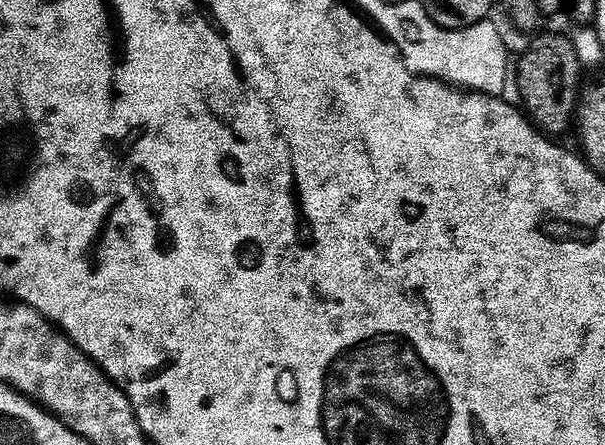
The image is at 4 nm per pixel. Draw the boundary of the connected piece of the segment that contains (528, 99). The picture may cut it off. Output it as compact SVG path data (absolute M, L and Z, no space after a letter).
M546 32L543 36L535 35L530 49L516 60L516 80L518 76L518 92L522 95L520 101L531 121L545 135L551 138L562 138L566 131L571 131L576 120L580 103L580 93L583 91L582 72L584 65L576 54L576 46L569 35L561 36L558 32Z

